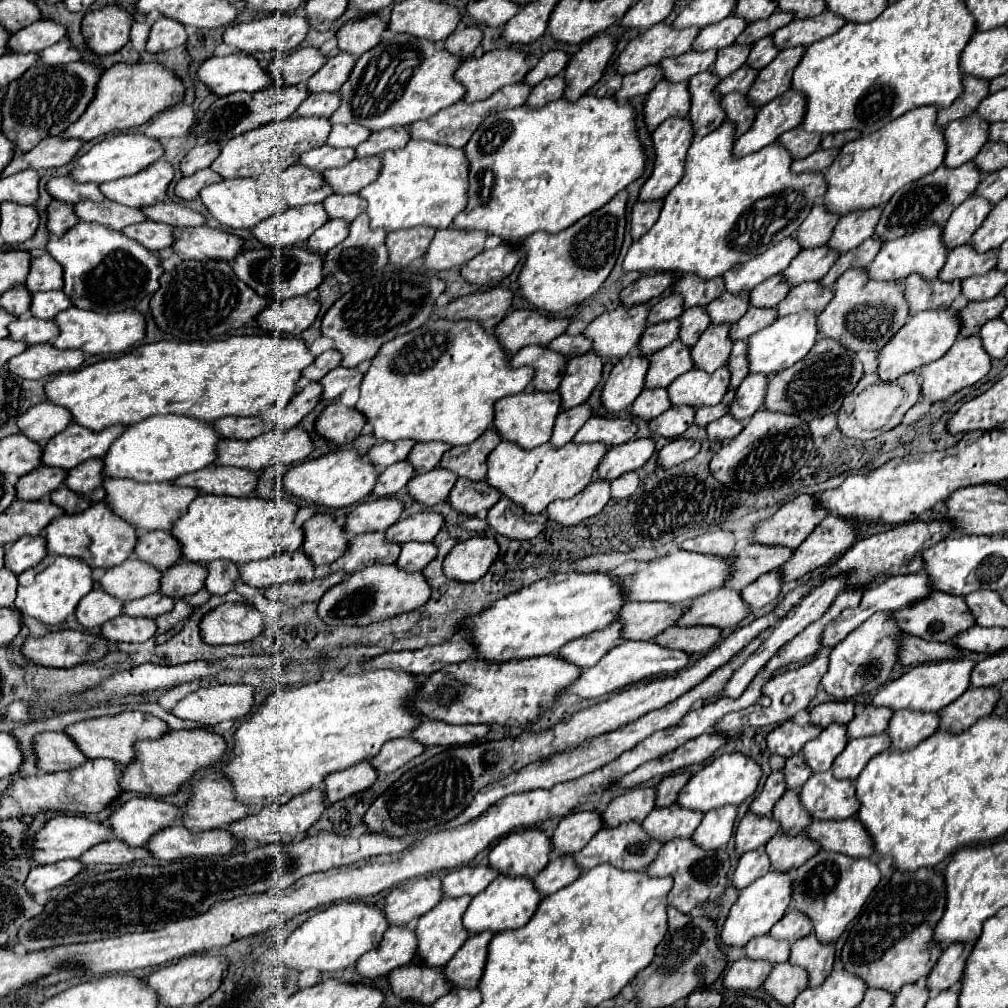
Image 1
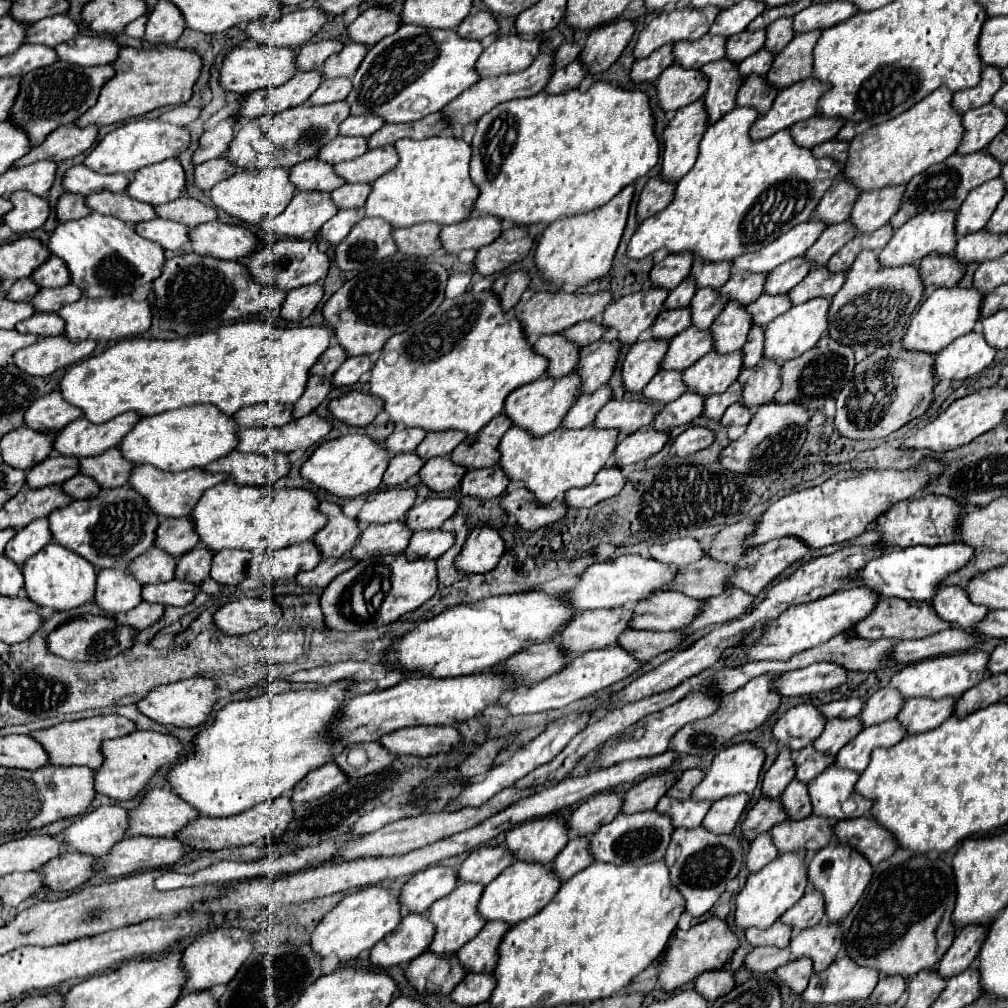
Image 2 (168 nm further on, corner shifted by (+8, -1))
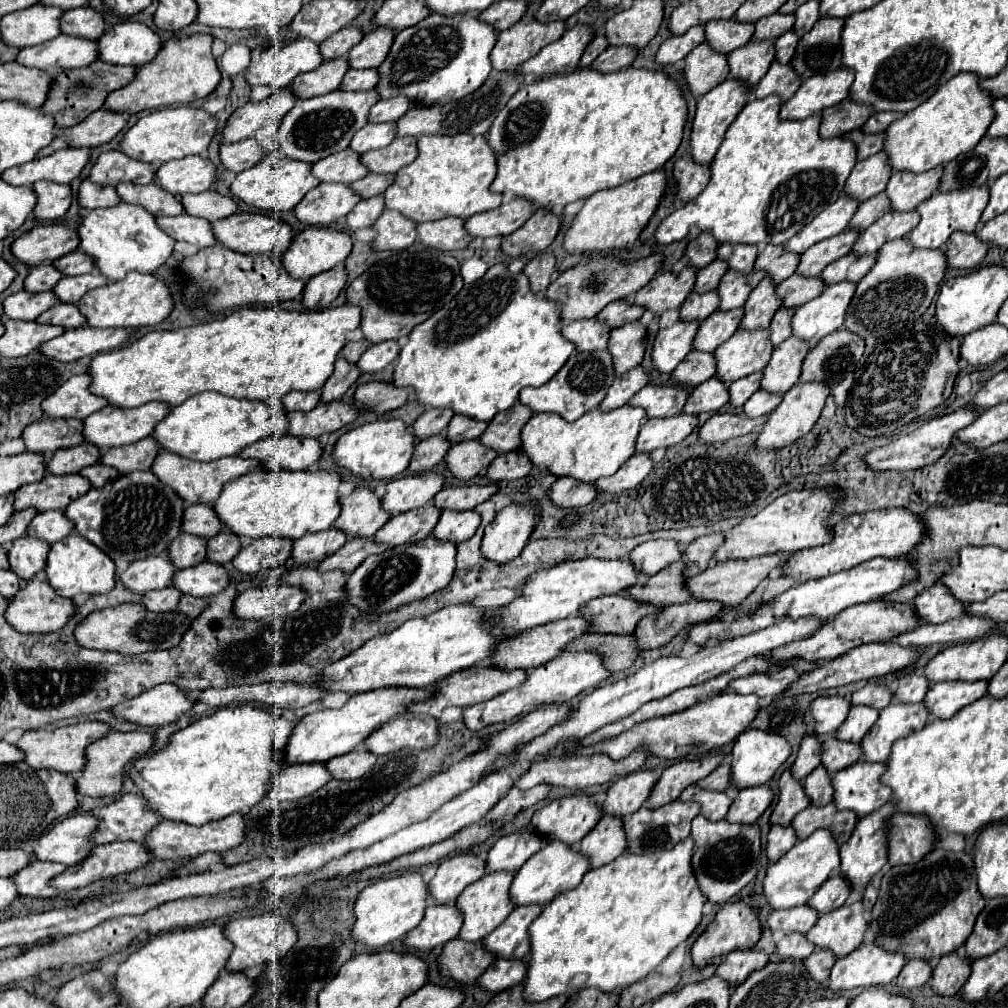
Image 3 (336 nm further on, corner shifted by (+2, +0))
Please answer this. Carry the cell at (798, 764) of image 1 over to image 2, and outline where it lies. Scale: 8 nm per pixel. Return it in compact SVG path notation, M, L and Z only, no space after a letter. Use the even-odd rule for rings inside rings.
M811 745L803 747L797 755L795 755L795 779L809 783L813 781L823 769L827 769L829 765L833 765L833 757L827 757L819 751L815 751Z

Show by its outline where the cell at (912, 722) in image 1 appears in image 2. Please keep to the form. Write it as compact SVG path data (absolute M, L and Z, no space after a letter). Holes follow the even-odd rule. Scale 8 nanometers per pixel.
M945 697L939 701L933 699L907 699L899 715L895 717L907 735L925 733L939 727L953 713L953 697Z

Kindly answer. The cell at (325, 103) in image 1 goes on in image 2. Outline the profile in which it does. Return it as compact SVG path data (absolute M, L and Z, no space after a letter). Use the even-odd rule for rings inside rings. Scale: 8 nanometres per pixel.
M325 79L309 97L311 105L329 105L343 101L351 91L351 79Z

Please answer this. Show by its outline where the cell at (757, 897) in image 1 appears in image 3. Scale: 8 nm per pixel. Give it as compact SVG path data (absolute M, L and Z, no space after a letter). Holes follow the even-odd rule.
M815 830L809 838L799 840L777 864L771 864L767 868L767 876L763 882L763 894L767 902L773 906L773 910L781 908L793 908L807 904L807 900L815 894L815 890L829 878L831 872L839 870L839 844L835 842L831 830Z

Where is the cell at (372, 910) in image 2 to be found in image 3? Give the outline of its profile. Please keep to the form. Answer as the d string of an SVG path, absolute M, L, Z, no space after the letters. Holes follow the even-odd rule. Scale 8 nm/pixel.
M403 872L397 876L381 878L379 882L367 886L359 894L359 898L355 902L357 922L353 926L351 938L357 944L367 946L369 950L375 950L375 948L381 948L381 946L405 936L409 930L413 930L423 920L427 896L429 896L427 882L423 882L421 874L417 874L417 872Z

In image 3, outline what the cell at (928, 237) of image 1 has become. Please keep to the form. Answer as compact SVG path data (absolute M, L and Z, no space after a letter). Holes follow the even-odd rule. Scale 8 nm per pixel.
M987 184L969 188L969 190L951 190L949 194L945 194L945 192L933 194L925 202L921 202L921 206L917 206L917 210L921 214L921 222L909 232L909 240L913 242L915 248L943 248L955 230L975 232L987 202L989 202Z

